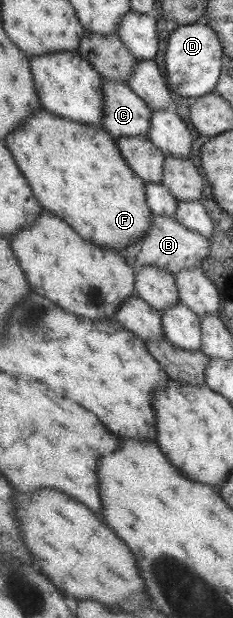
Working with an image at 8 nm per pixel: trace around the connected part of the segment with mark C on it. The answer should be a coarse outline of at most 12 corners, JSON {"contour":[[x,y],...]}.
{"contour":[[101,82],[103,130],[143,136],[150,108],[123,82]]}

